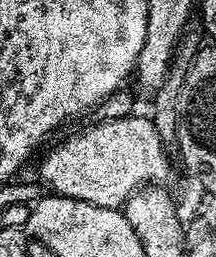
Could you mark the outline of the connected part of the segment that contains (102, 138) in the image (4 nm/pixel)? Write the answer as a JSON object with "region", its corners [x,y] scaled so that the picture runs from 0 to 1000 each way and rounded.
{"region":[[[685,455],[514,463],[454,471],[454,490],[282,553],[190,630],[185,704],[213,728],[231,724],[250,759],[292,770],[384,778],[403,794],[440,794],[458,809],[514,809],[537,817],[574,805],[593,770],[634,739],[694,716],[764,716],[782,693],[782,599],[787,588],[745,556],[736,514],[708,490]]]}

